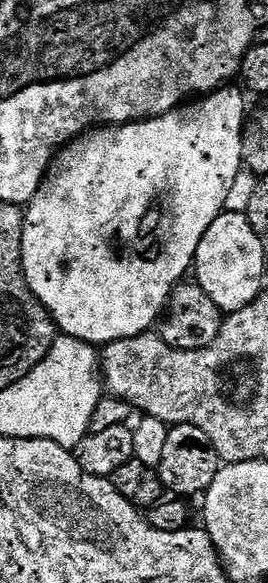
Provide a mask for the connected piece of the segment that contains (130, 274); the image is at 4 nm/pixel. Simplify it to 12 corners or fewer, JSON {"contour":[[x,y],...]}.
{"contour":[[246,95],[94,128],[24,211],[62,335],[148,334],[243,168]]}

